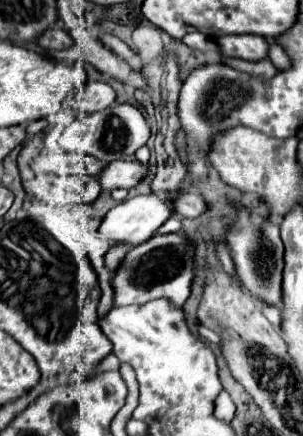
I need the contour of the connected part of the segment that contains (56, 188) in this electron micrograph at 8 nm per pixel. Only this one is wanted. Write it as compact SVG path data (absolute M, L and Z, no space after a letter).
M37 174L33 180L27 180L23 188L39 202L51 204L89 204L97 200L101 192L97 178L55 174Z

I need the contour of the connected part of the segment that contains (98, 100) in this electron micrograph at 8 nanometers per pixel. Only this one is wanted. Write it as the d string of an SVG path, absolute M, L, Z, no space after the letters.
M89 82L83 90L83 98L79 102L79 108L83 112L99 112L109 108L117 100L115 90L105 82Z

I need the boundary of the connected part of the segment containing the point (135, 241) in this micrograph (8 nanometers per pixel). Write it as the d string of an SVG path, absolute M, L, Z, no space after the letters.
M167 192L163 196L157 194L149 194L149 196L137 196L131 200L125 200L121 204L117 204L115 208L111 208L105 218L99 224L99 234L105 236L113 246L115 244L127 244L127 246L139 246L141 242L149 240L155 230L171 216L171 198L175 196L175 192Z

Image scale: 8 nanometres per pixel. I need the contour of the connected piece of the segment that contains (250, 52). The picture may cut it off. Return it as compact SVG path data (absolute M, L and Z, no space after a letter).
M233 34L233 36L223 36L217 38L217 44L221 48L221 56L233 56L233 58L243 58L243 60L263 60L269 54L269 42L261 36L243 36L243 34Z

